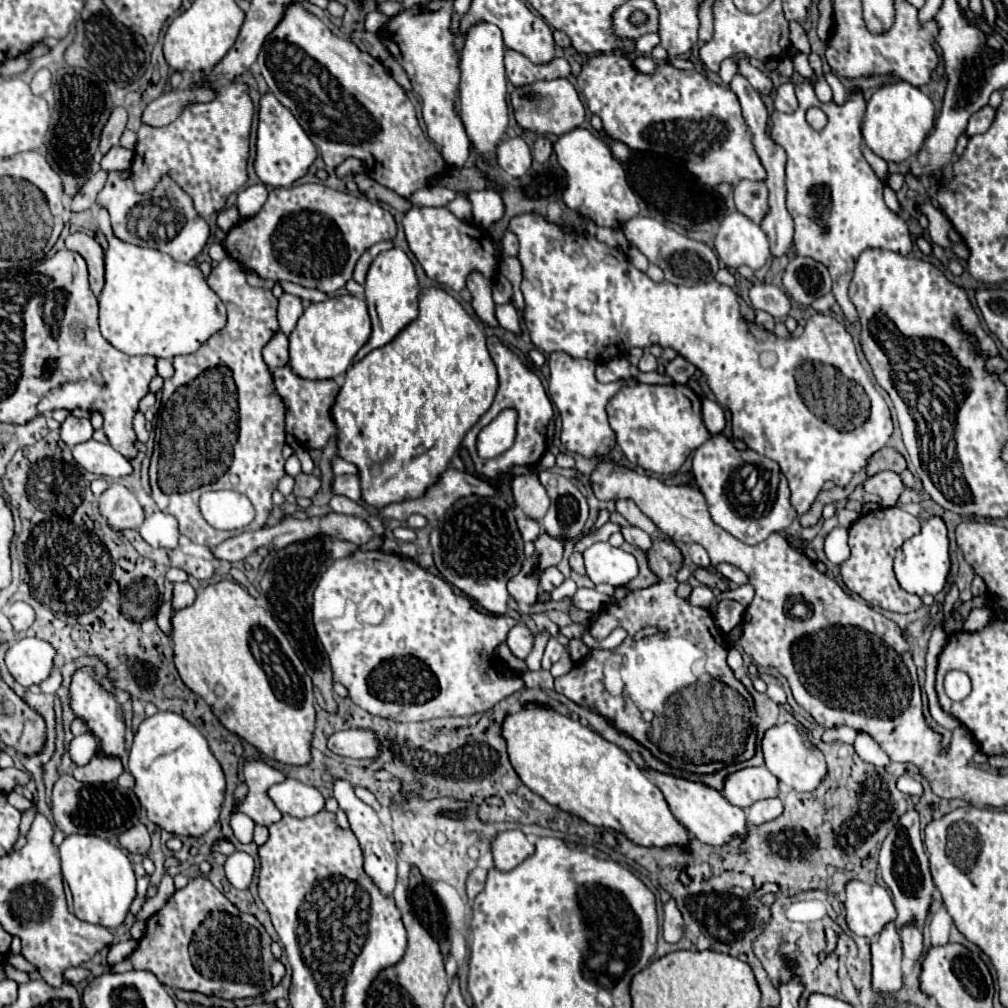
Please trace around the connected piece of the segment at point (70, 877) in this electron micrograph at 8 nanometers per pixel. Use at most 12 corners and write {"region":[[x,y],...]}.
{"region":[[72,834],[60,844],[76,918],[120,926],[136,896],[126,854]]}

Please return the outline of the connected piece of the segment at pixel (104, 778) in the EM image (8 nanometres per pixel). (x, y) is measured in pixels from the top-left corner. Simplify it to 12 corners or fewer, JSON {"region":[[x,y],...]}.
{"region":[[94,756],[72,776],[86,784],[112,782],[122,774],[118,758]]}

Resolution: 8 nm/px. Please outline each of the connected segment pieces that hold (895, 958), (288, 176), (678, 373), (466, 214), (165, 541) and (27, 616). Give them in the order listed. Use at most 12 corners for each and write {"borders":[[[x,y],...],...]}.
{"borders":[[[894,922],[872,944],[872,990],[902,988],[902,946]],[[272,92],[260,98],[254,170],[292,186],[318,150]],[[682,356],[674,358],[666,366],[674,382],[686,384],[694,374],[694,368]],[[458,194],[446,206],[456,218],[472,222],[468,198]],[[156,510],[138,528],[154,548],[178,546],[178,522]],[[26,602],[8,606],[16,632],[28,630],[34,622],[34,610]]]}

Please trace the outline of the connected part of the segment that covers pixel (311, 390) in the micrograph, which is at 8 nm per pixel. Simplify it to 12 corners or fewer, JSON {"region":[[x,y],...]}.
{"region":[[272,370],[286,432],[306,450],[336,434],[336,380]]}

